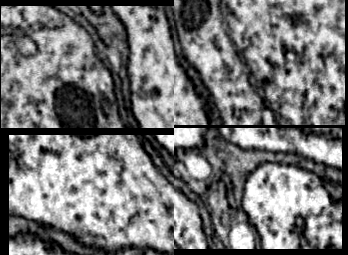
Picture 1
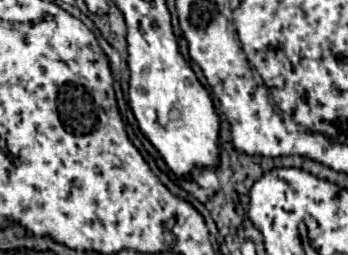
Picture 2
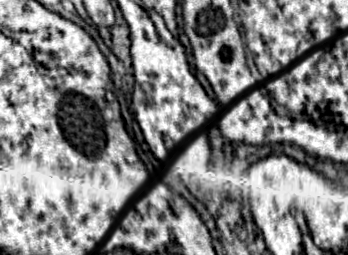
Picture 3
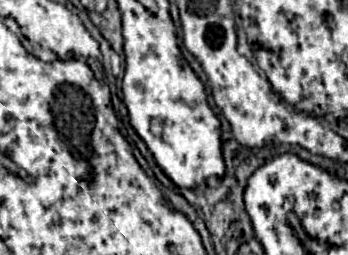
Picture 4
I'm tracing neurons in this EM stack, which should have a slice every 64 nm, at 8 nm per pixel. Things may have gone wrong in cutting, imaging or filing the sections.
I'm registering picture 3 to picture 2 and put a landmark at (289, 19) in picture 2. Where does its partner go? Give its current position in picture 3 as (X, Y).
(292, 28)

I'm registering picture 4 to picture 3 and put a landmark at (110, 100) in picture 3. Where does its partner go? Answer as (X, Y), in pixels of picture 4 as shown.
(100, 85)

